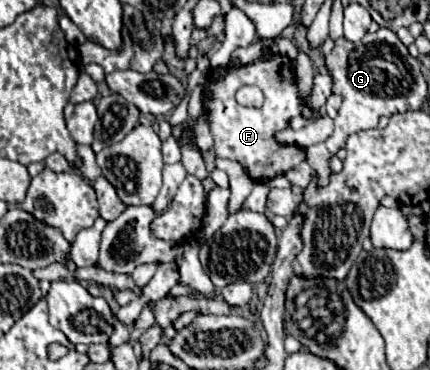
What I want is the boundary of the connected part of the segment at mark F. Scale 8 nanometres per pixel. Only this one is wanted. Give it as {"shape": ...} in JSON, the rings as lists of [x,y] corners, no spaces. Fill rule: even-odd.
{"shape":[[[263,55],[261,61],[243,65],[239,69],[215,69],[209,75],[209,91],[207,91],[207,103],[205,109],[209,113],[209,125],[211,133],[215,139],[215,151],[219,157],[225,159],[235,159],[243,163],[247,175],[255,181],[267,181],[275,175],[283,175],[297,161],[305,161],[305,153],[297,145],[281,145],[275,137],[275,131],[281,131],[287,127],[289,119],[299,115],[299,93],[297,85],[293,79],[291,63],[287,57],[281,55]],[[243,85],[257,85],[263,95],[265,103],[261,109],[251,109],[251,107],[241,107],[235,101],[237,89]]]}

